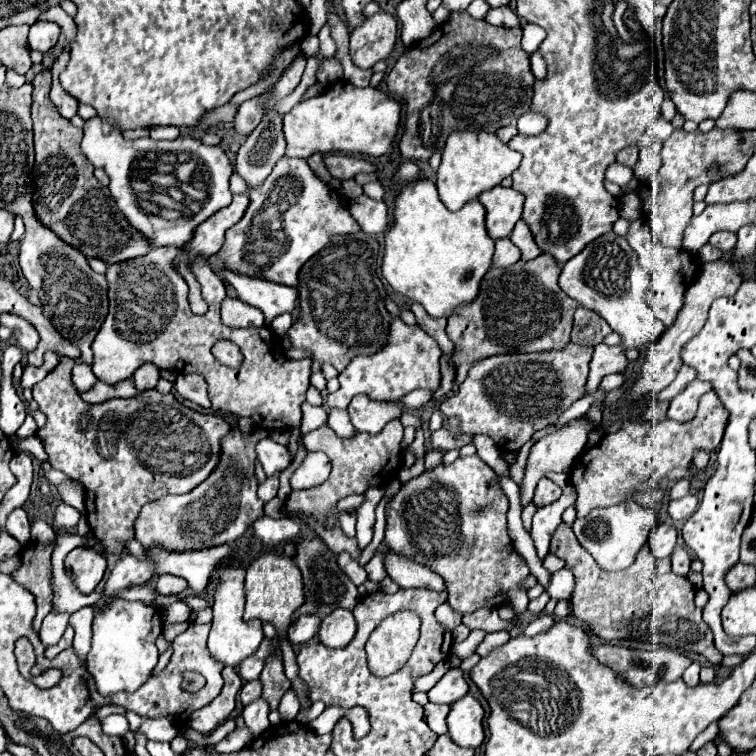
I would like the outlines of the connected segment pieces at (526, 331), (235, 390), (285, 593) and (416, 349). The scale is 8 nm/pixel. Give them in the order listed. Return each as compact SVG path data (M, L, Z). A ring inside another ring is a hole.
M540 254L530 262L516 262L508 268L490 268L482 280L480 294L472 304L460 306L448 318L448 338L454 342L456 382L464 382L468 370L478 360L492 354L508 352L540 352L570 344L572 316L578 308L576 300L558 286L560 266L550 254Z
M162 246L152 248L152 252L146 256L108 266L106 280L110 286L110 312L92 344L94 374L102 382L116 384L132 378L136 368L140 368L144 362L152 362L162 370L174 368L176 372L194 372L204 376L208 382L212 410L248 416L262 430L284 430L300 426L312 360L284 358L280 344L274 344L272 352L268 342L262 338L260 328L224 326L220 322L220 304L226 298L226 286L204 256L194 256L190 260L190 270L202 286L202 298L208 302L208 312L202 316L192 314L188 304L190 288L174 266L174 258L184 254L186 252L178 248ZM218 338L228 338L242 348L246 358L242 370L226 368L212 356L210 348Z
M266 552L260 558L252 560L250 566L246 568L244 592L246 592L246 612L244 612L244 618L246 620L258 618L262 622L270 622L278 630L278 636L280 636L280 642L282 642L282 652L284 652L284 672L286 672L286 678L292 680L292 684L294 684L294 688L296 688L296 692L300 696L302 708L310 706L310 700L308 700L308 696L304 692L304 684L300 684L300 680L296 678L296 656L294 656L292 644L288 642L288 626L292 622L292 614L304 604L304 584L302 584L300 568L288 556L278 556L278 554Z
M400 318L392 322L392 336L388 338L388 344L382 352L372 356L358 356L348 364L344 372L340 372L340 388L326 398L328 408L346 410L350 400L358 394L364 394L372 400L398 400L410 390L426 388L430 392L436 392L442 382L440 374L440 348L432 336L428 336L420 326L408 326Z

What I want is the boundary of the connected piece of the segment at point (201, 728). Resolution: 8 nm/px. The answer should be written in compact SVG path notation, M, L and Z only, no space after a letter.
M228 666L222 670L222 678L226 684L224 684L220 696L216 700L212 700L208 706L196 710L188 720L188 726L194 728L196 732L202 732L202 734L212 732L232 714L232 710L236 706L236 696L242 688L242 678L238 676L238 672L234 668L228 668Z

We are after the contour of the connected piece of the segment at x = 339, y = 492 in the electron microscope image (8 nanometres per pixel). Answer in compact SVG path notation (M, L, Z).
M398 418L390 420L378 434L366 434L366 432L360 434L358 432L350 440L338 438L334 434L334 430L328 426L308 432L304 436L304 446L308 448L308 452L312 452L312 450L326 452L326 456L332 462L332 472L330 472L330 478L320 486L292 492L286 500L286 510L312 516L323 522L326 528L339 525L340 514L334 512L334 508L342 498L346 498L350 494L364 494L370 488L384 486L388 482L388 476L390 476L390 480L396 478L396 474L402 466L402 454L404 454L402 440L404 440L404 432L402 432L402 424Z

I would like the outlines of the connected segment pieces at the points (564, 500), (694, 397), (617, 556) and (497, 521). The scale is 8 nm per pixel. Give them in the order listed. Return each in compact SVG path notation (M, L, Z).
M549 472L545 477L554 481L558 486L562 486L564 492L562 492L560 500L556 500L544 508L538 508L538 512L532 518L532 540L536 544L536 552L538 552L540 560L544 560L544 556L548 554L548 544L550 544L554 530L562 522L560 520L562 512L572 504L574 496L576 496L576 492L572 492L569 477L565 473Z
M694 380L684 392L680 392L680 396L676 396L670 402L668 418L676 420L676 422L690 422L696 416L700 396L708 390L712 390L712 384L702 382L702 380Z
M636 502L618 504L610 508L596 508L586 518L576 518L572 524L572 530L582 548L586 548L604 570L630 568L636 560L638 550L646 544L652 528L654 528L654 514L646 508L640 508Z
M476 454L458 458L450 466L436 466L434 470L408 480L390 502L386 514L386 544L396 554L424 564L440 574L448 584L448 604L456 612L466 614L478 608L496 608L498 604L508 604L516 616L520 616L528 610L528 590L522 588L522 582L530 576L530 568L524 556L516 552L514 542L508 536L508 498L498 486L490 486L492 480L494 470Z

